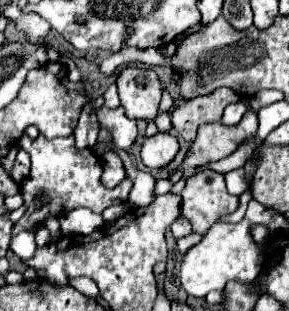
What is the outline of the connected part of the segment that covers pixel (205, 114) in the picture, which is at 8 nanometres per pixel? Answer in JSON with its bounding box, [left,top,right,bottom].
[172,88,240,142]

